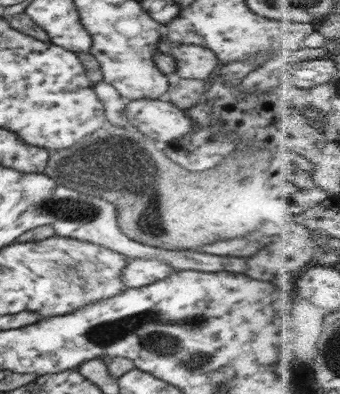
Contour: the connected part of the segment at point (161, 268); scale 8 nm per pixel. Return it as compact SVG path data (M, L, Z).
M136 258L129 260L121 274L121 281L127 288L148 286L172 274L173 268L157 258Z

